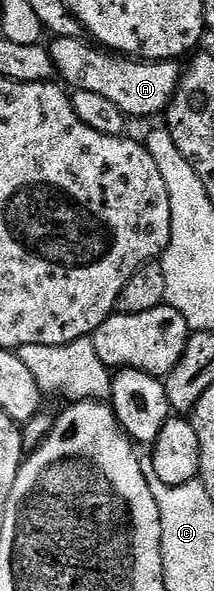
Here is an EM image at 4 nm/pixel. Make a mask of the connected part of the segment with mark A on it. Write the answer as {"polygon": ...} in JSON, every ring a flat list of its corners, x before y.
{"polygon":[[53,37,50,42,47,48,56,76,62,77,60,80,70,90,92,91,94,95,103,95,103,99,111,99,111,103,123,110,129,119,157,117,160,113,162,116,172,103,181,82,183,69,177,61,134,59,98,47,80,37]]}

